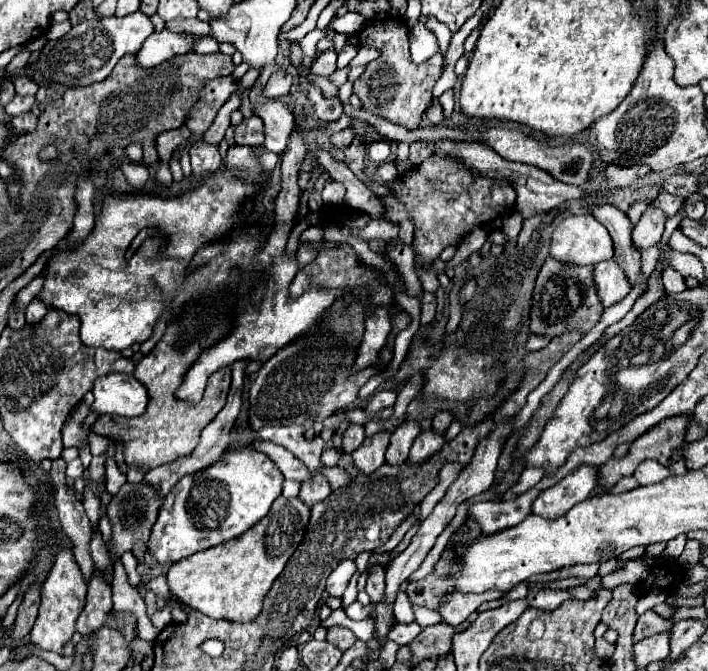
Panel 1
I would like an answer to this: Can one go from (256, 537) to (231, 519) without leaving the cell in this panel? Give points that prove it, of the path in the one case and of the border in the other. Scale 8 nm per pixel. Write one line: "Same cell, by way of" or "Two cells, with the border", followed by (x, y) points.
Two cells, with the border (219, 545), (233, 540), (233, 538), (238, 538), (243, 532), (248, 532), (249, 528), (257, 525), (259, 520), (267, 516), (269, 512)

